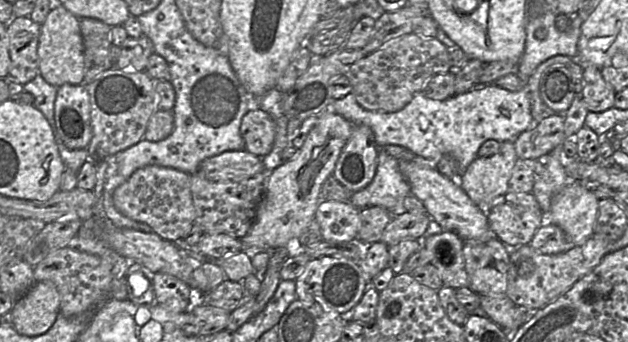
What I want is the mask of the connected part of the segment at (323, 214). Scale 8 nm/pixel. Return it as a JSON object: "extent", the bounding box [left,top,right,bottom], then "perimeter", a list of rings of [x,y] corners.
{"extent":[314,200,360,242],"perimeter":[[[322,200],[314,218],[321,228],[323,241],[345,242],[358,238],[360,209],[348,202]]]}

